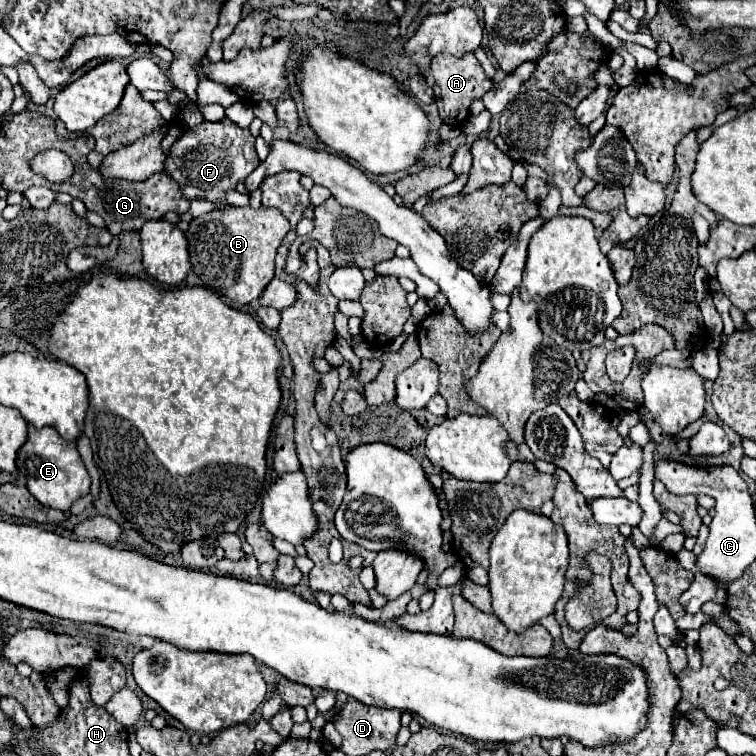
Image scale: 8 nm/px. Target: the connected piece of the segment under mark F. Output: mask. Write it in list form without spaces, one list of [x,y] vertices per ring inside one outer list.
[[[222,119],[218,123],[204,121],[186,129],[184,135],[172,145],[164,171],[176,179],[188,199],[208,199],[222,209],[226,191],[234,189],[236,183],[242,183],[258,167],[258,163],[250,131],[236,127],[230,119]]]

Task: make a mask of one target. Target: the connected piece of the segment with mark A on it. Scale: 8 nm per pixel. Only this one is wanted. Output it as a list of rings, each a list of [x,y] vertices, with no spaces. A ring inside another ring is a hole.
[[[440,53],[432,59],[430,63],[430,85],[434,89],[434,95],[436,95],[436,105],[438,105],[438,113],[442,117],[444,123],[452,125],[452,127],[460,127],[466,117],[470,115],[470,105],[480,99],[484,93],[488,93],[492,89],[492,79],[486,77],[480,61],[468,53],[468,55],[462,55],[462,57],[452,57],[448,53]]]

